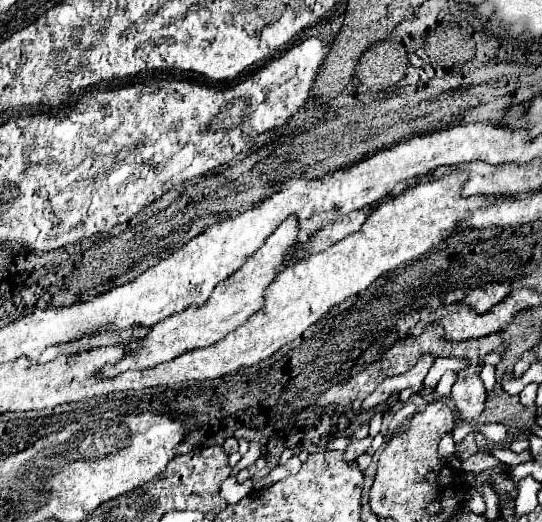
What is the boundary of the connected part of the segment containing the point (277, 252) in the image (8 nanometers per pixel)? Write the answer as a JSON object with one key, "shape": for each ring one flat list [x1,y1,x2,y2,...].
{"shape":[[297,219,283,221,265,239,265,243,245,261,245,265,239,271,235,271,225,281,217,283,215,291,211,293,211,297,201,307,187,307,185,311,171,315,167,321,153,325,145,333,145,337,141,339,139,347,135,347,131,353,127,353,119,363,105,366,100,377,115,376,119,374,119,371,127,371,127,369,147,369,147,367,153,367,157,363,171,361,177,355,181,355,183,351,207,347,207,345,223,339,223,335,227,335,229,331,239,327,239,323,243,323,247,319,247,315,253,315,255,311,259,311,259,307,263,303,263,291,275,279,277,271,285,267,283,257,285,257,287,249,299,241,297,235,299,235]]}

